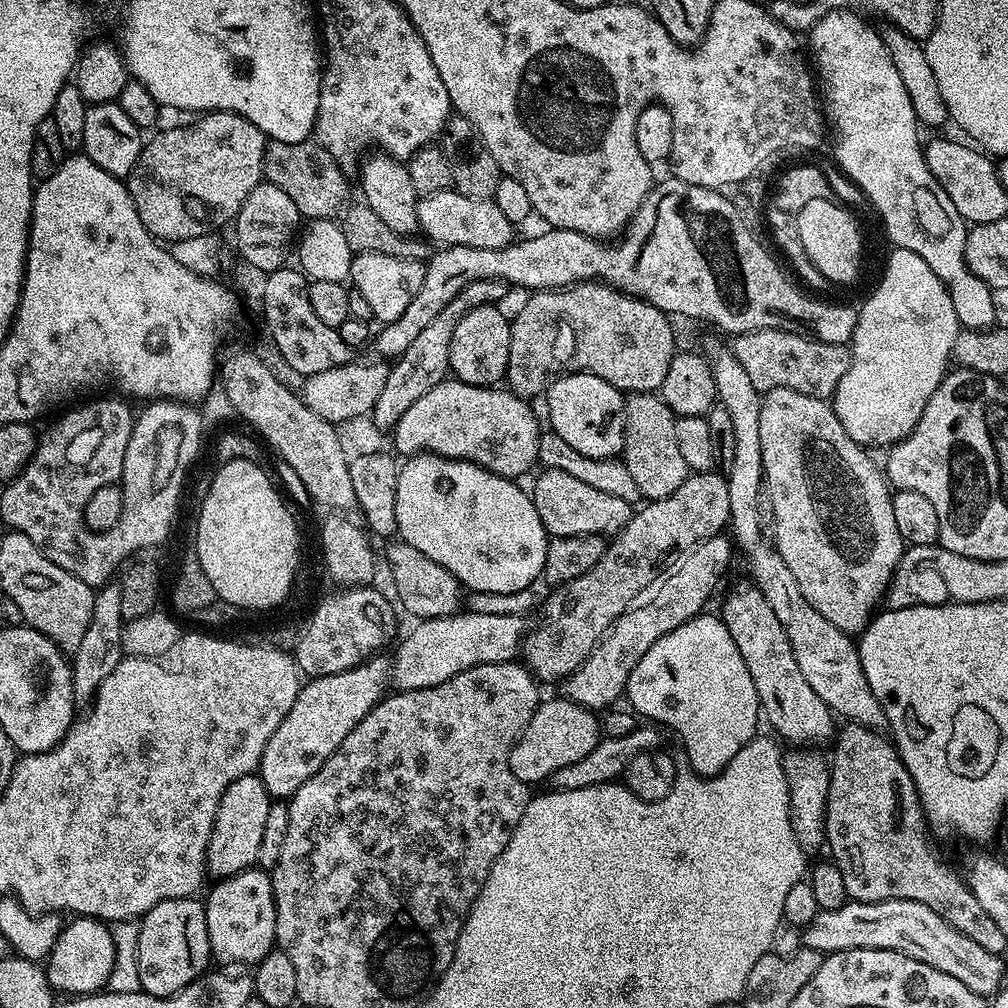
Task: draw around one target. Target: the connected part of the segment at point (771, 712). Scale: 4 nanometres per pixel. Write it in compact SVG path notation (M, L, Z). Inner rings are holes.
M748 582L738 585L724 600L722 619L726 630L730 630L730 638L734 638L734 646L738 646L738 654L742 654L742 662L746 662L746 670L750 670L750 678L754 678L760 711L773 728L771 731L781 741L789 740L792 746L816 746L828 735L829 739L834 732L834 713L814 694L806 678L802 678L790 638L786 638L786 630L782 630L782 622L770 610L770 602L766 602L762 590Z

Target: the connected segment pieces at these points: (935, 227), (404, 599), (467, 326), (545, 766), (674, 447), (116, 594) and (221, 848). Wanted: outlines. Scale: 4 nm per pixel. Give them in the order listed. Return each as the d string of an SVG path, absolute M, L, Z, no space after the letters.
M856 10L825 11L806 36L812 47L811 59L822 89L822 112L830 129L830 144L832 140L836 147L835 163L864 192L867 203L880 211L880 220L893 240L891 243L918 254L918 258L922 258L922 262L926 262L926 266L938 274L950 294L950 302L954 302L954 314L958 314L961 329L987 330L997 323L996 300L992 297L995 296L993 289L966 266L969 225L927 166L920 140L922 128L914 114L914 106L910 106L910 94L906 94L906 86L902 86L902 78L890 58L890 50L886 50L879 31L875 27L872 29L860 16L863 15Z
M399 538L393 539L388 548L388 572L392 575L392 584L396 587L395 599L400 599L399 607L416 616L417 621L438 618L439 616L452 616L461 611L460 592L462 585L460 581L446 570L446 566L438 566L434 558L426 558L422 550L414 550L406 541Z
M487 304L471 308L470 311L454 326L454 338L450 338L450 362L448 367L455 379L467 384L496 386L505 379L510 354L509 317L499 312L496 304Z
M567 698L559 699L541 699L510 750L510 770L514 770L514 778L523 784L535 785L535 780L542 779L544 775L545 779L549 774L557 772L563 764L590 754L590 750L594 750L602 738L602 724L593 709L584 708Z
M634 392L624 401L624 451L622 459L630 478L640 488L645 501L661 500L678 490L690 474L682 450L678 450L678 437L674 435L677 415L656 392Z
M108 582L96 592L94 598L94 614L90 614L90 626L86 626L86 634L82 634L82 642L78 642L76 651L71 653L72 666L72 702L77 709L84 710L98 694L98 686L114 671L114 666L124 659L124 643L122 634L126 621L122 614L122 590L119 583Z
M259 775L243 776L226 786L212 823L212 833L206 850L206 868L211 875L213 872L213 877L233 876L256 864L262 830L266 826L266 814L270 814L272 803Z

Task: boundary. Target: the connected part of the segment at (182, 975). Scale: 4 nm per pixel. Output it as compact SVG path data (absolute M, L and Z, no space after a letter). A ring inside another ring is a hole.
M199 899L167 900L158 902L139 921L140 933L138 934L138 978L140 987L151 996L172 996L182 990L190 982L204 975L210 964L212 947L208 941L208 927L203 903Z

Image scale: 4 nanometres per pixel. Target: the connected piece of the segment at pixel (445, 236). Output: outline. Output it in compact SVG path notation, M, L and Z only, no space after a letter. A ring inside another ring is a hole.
M455 190L435 192L423 197L418 203L418 220L420 232L433 245L436 243L436 246L457 244L479 248L505 248L514 240L514 225L510 218L506 218L506 214L502 214L502 210L498 210L495 199L466 198L466 194L458 194Z

